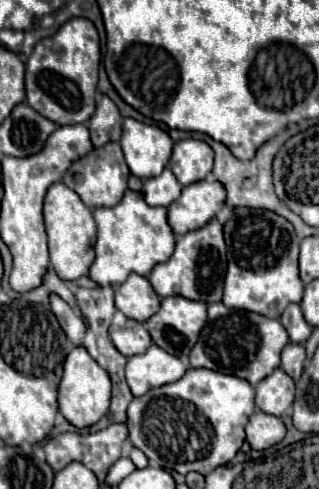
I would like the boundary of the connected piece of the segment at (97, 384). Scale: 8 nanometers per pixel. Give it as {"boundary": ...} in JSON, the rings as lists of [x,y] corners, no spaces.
{"boundary":[[[74,346],[68,352],[66,362],[64,362],[64,376],[62,376],[60,392],[58,392],[60,412],[76,428],[86,428],[86,426],[96,424],[108,412],[110,386],[112,384],[110,384],[108,372],[102,366],[98,366],[98,362],[88,354],[84,346]]]}

